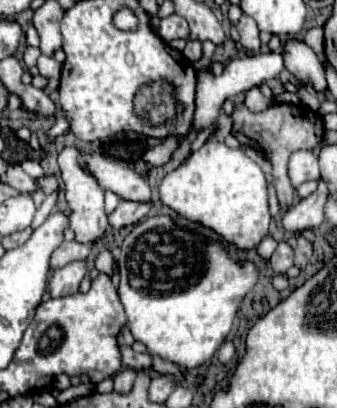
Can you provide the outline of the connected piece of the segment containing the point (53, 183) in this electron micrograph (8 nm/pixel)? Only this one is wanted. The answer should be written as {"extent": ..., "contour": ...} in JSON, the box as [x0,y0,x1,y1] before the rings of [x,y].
{"extent":[35,174,59,194],"contour":[[[45,174],[45,176],[39,176],[39,178],[35,178],[35,182],[37,182],[37,188],[41,188],[45,194],[51,194],[53,190],[57,190],[59,188],[59,176],[53,176],[53,174]]]}

